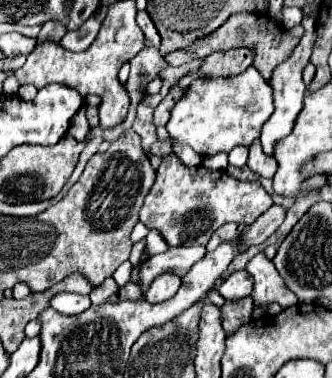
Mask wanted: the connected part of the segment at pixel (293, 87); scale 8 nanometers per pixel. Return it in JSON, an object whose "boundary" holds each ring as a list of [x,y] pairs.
{"boundary":[[[306,17],[302,20],[304,27],[304,34],[299,42],[299,45],[294,49],[291,57],[279,65],[275,71],[273,71],[273,79],[271,79],[271,87],[273,87],[273,97],[275,97],[275,113],[269,117],[269,121],[263,125],[263,131],[261,131],[261,147],[263,147],[263,153],[273,157],[273,151],[275,151],[275,143],[281,141],[283,137],[287,137],[291,131],[293,131],[293,125],[295,125],[295,119],[301,111],[301,105],[303,105],[303,97],[305,97],[305,83],[301,79],[301,71],[303,67],[309,63],[313,45],[316,39],[316,18]]]}

